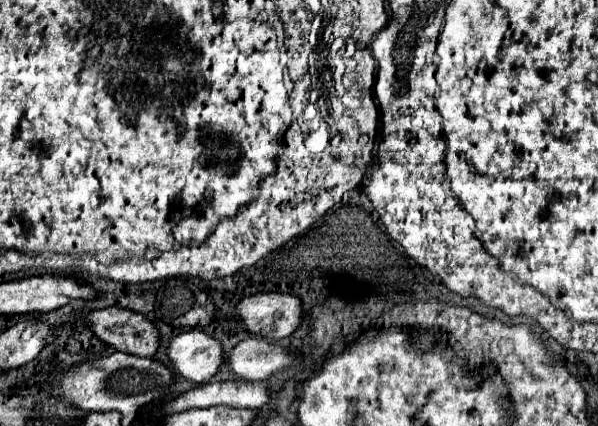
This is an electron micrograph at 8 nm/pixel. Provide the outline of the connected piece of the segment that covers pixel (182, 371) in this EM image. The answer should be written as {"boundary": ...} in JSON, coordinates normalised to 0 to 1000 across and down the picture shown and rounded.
{"boundary":[[[318,772],[288,791],[281,843],[294,880],[334,904],[365,876],[375,852],[375,819],[361,791],[338,772]]]}

